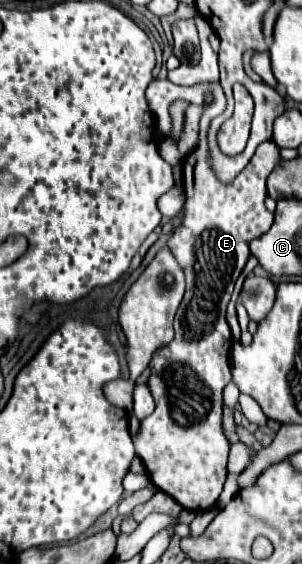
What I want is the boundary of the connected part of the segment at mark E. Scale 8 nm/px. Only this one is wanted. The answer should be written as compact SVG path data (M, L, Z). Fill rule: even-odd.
M153 80L146 89L146 99L156 118L157 128L166 136L171 132L171 119L165 119L163 114L168 111L171 98L180 98L204 108L198 144L184 160L186 202L182 224L168 240L168 248L186 274L186 294L174 318L174 340L160 348L150 362L152 374L148 386L156 400L156 410L140 422L138 434L132 436L132 442L152 484L174 496L182 508L202 512L212 508L222 492L230 448L222 430L222 390L232 378L228 364L232 334L226 322L226 306L234 282L250 258L250 240L262 236L272 226L274 214L264 206L266 178L280 162L280 154L278 146L268 140L256 148L248 166L230 186L216 182L216 176L208 166L206 130L210 120L222 114L226 106L220 84L176 86L168 80ZM206 94L212 96L210 104L206 104Z

